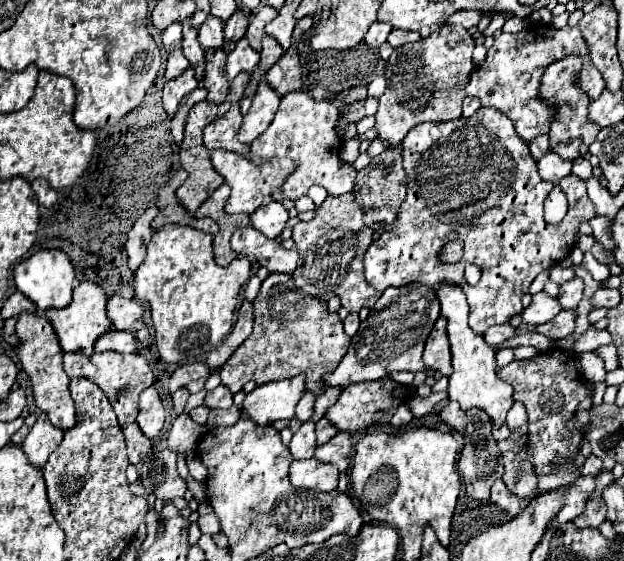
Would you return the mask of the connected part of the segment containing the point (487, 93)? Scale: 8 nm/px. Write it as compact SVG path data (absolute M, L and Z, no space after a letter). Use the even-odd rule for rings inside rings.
M528 26L518 34L496 36L496 42L488 50L486 60L478 64L476 70L472 72L472 78L466 86L466 94L480 98L482 106L492 106L504 112L514 122L518 136L524 142L530 142L532 138L546 134L548 124L552 122L552 108L548 108L548 104L544 104L544 100L536 96L536 88L540 86L540 76L544 74L544 68L552 64L552 60L560 60L560 56L568 56L568 52L576 52L584 60L584 72L580 74L580 84L584 84L584 90L588 92L590 100L596 100L606 88L606 84L602 80L602 74L590 60L588 44L578 26L564 26L560 30L552 26L546 28Z

